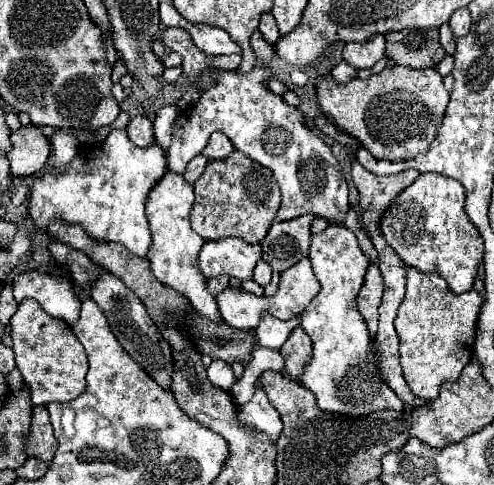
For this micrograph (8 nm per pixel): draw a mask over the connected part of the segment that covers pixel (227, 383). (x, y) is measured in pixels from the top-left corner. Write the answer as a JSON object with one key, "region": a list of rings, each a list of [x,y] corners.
{"region":[[[213,361],[211,365],[209,365],[209,369],[207,369],[207,377],[209,377],[209,381],[215,385],[215,387],[219,387],[219,389],[231,389],[231,385],[233,385],[233,381],[235,381],[235,377],[233,377],[233,371],[231,371],[231,367],[225,363],[225,361]]]}

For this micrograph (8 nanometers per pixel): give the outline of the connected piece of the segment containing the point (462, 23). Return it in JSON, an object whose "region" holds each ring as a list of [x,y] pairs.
{"region":[[[457,9],[457,11],[451,15],[451,19],[449,19],[449,27],[451,27],[451,31],[455,33],[455,37],[467,35],[469,25],[471,25],[469,9]]]}

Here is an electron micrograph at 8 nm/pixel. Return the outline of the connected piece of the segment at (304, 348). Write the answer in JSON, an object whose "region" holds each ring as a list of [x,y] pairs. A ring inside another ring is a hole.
{"region":[[[297,327],[291,331],[289,339],[281,347],[281,355],[285,357],[285,371],[297,383],[299,383],[303,369],[311,361],[311,347],[309,345],[311,345],[311,339],[307,337],[307,333],[303,329]]]}

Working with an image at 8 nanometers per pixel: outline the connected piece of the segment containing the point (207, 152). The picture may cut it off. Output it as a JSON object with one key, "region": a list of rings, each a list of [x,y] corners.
{"region":[[[213,133],[209,143],[205,145],[205,149],[201,151],[209,161],[213,159],[223,159],[233,151],[233,143],[223,135],[223,133]]]}

